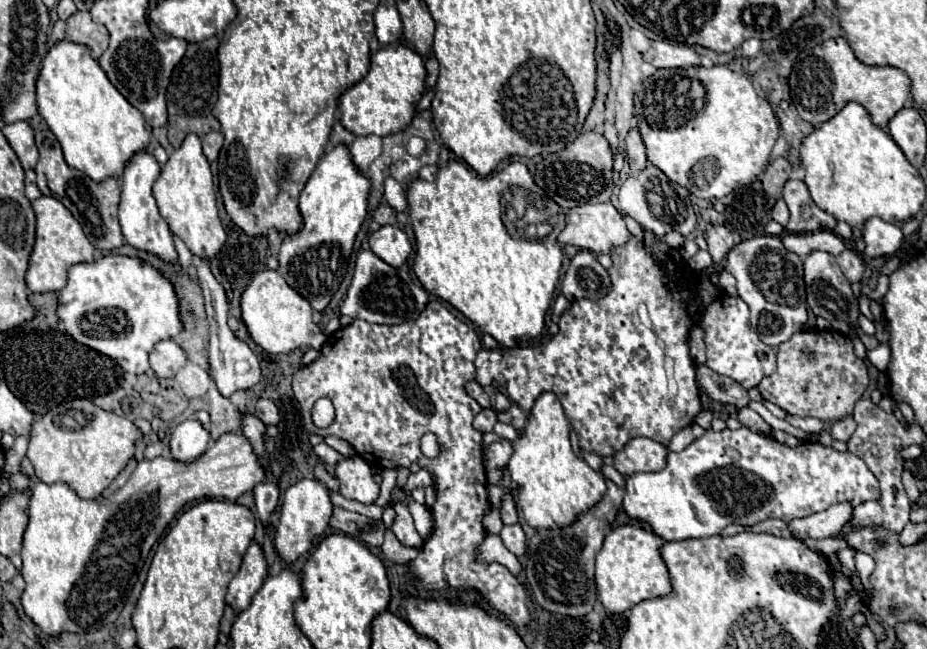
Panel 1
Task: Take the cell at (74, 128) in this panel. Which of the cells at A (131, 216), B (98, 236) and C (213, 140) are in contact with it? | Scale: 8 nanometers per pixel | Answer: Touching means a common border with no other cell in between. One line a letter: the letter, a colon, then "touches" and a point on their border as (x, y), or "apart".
A: touches (129, 160)
B: touches (84, 172)
C: apart

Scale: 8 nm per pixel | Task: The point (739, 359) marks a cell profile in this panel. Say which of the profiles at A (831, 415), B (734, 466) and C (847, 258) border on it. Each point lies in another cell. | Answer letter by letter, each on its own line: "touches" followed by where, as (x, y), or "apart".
A: touches (774, 369)
B: apart
C: apart

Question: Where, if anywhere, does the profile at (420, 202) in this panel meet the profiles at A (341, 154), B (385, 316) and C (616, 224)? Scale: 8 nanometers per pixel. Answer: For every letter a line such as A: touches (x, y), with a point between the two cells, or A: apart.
A: apart
B: touches (418, 283)
C: touches (561, 230)

